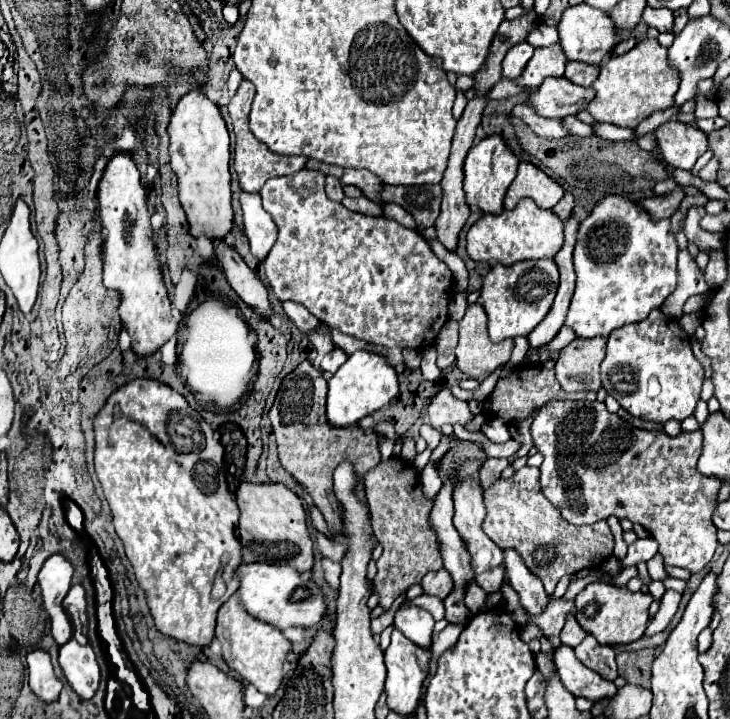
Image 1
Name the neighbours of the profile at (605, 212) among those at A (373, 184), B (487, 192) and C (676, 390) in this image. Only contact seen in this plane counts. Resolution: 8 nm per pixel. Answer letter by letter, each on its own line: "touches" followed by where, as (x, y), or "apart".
A: apart
B: apart
C: touches (634, 322)

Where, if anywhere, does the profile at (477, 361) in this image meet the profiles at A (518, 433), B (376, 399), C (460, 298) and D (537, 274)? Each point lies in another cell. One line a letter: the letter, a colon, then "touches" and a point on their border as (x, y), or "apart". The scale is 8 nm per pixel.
A: apart
B: apart
C: touches (464, 313)
D: touches (487, 326)

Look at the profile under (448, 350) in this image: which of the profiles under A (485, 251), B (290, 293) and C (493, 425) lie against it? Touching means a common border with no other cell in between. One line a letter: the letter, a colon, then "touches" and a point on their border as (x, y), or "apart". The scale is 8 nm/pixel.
A: apart
B: touches (440, 330)
C: apart

